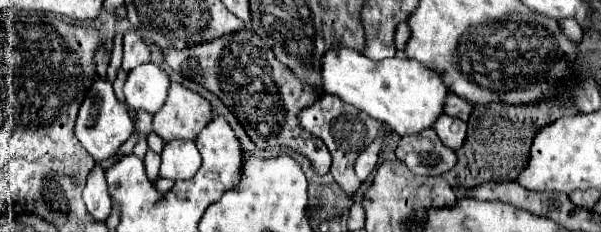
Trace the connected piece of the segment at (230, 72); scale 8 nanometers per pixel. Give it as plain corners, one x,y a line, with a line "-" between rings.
242,29
238,33
230,33
230,37
220,37
218,41
208,41
206,45
194,45
182,51
166,49
164,57
176,73
214,93
234,113
258,149
286,147
302,153
318,175
326,175
330,171
332,159
324,141
302,129
298,121
298,113
314,103
314,93
298,85
298,79
290,73
290,69
274,57
272,49
252,29

